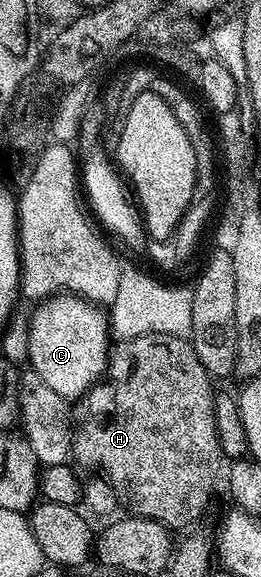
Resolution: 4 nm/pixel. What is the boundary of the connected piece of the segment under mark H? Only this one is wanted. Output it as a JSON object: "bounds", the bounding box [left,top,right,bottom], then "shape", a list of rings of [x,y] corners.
{"bounds":[74,334,222,531],"shape":[[[143,334],[142,336],[138,336],[137,338],[125,338],[123,340],[117,341],[115,345],[111,347],[110,353],[108,355],[108,368],[103,378],[100,379],[99,382],[96,383],[95,386],[92,387],[91,390],[88,391],[86,395],[86,403],[88,402],[88,406],[84,406],[79,411],[78,409],[75,411],[74,418],[74,458],[77,458],[78,461],[81,462],[84,466],[97,466],[99,473],[103,475],[103,477],[107,478],[109,485],[114,488],[114,492],[116,493],[117,498],[120,499],[121,507],[130,509],[129,511],[135,512],[139,517],[149,518],[150,520],[154,520],[155,522],[161,522],[162,525],[171,528],[173,531],[180,530],[183,531],[185,528],[183,526],[188,526],[191,522],[196,522],[200,518],[200,513],[203,512],[204,509],[208,506],[208,497],[212,494],[212,481],[216,478],[216,465],[219,462],[222,462],[222,455],[220,452],[220,445],[218,444],[218,434],[216,432],[216,425],[214,424],[214,389],[212,390],[212,385],[214,385],[213,379],[206,372],[206,368],[202,368],[202,360],[198,360],[198,356],[194,352],[194,348],[192,347],[191,341],[187,337],[181,336],[179,334]]]}

